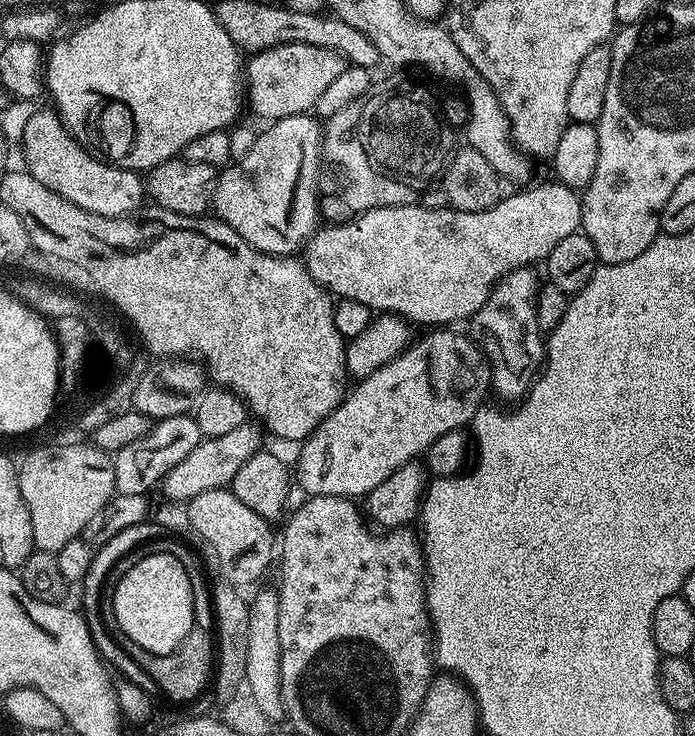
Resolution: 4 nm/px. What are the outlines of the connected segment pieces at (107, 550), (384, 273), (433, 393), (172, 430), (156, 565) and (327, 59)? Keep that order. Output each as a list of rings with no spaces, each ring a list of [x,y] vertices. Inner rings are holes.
[[[143,522],[138,525],[130,526],[128,529],[122,530],[122,534],[114,534],[114,538],[110,538],[110,542],[99,545],[99,547],[93,551],[90,570],[82,582],[82,589],[84,588],[84,608],[82,607],[82,615],[84,621],[88,624],[90,638],[94,642],[96,651],[100,653],[100,659],[104,661],[105,665],[107,665],[113,673],[121,672],[119,675],[123,677],[123,679],[134,682],[134,686],[140,687],[145,694],[150,694],[153,698],[156,698],[161,695],[158,682],[154,682],[154,678],[150,678],[150,674],[146,674],[146,670],[142,670],[142,666],[138,666],[138,662],[134,662],[134,658],[130,658],[128,648],[125,647],[119,639],[116,641],[115,638],[108,633],[108,628],[104,625],[104,616],[100,613],[100,591],[103,590],[104,579],[111,574],[112,567],[114,567],[127,552],[134,551],[139,544],[144,544],[147,540],[160,540],[163,538],[163,526],[150,523],[151,522]]]
[[[551,182],[552,184],[536,184],[525,192],[516,192],[513,196],[505,195],[492,208],[481,212],[458,212],[455,208],[447,206],[440,209],[426,209],[419,203],[403,204],[397,208],[372,208],[353,219],[343,222],[332,222],[327,226],[317,227],[316,231],[308,237],[302,248],[302,263],[308,273],[314,277],[333,297],[342,300],[362,302],[362,306],[372,309],[376,314],[395,314],[413,325],[432,324],[428,326],[452,326],[455,320],[467,321],[476,315],[476,311],[484,304],[493,285],[505,272],[523,266],[535,265],[535,260],[547,261],[550,250],[562,242],[562,238],[570,238],[580,228],[580,202],[581,197],[577,189],[568,188],[565,184]]]
[[[432,330],[421,340],[413,339],[400,355],[386,362],[386,366],[363,377],[357,383],[360,385],[357,388],[355,385],[345,395],[344,403],[339,404],[299,445],[300,461],[296,468],[294,464],[294,480],[300,483],[304,494],[367,497],[374,486],[382,486],[398,466],[406,466],[423,457],[442,434],[471,425],[476,411],[485,403],[484,390],[489,389],[490,373],[485,361],[478,358],[473,341],[467,335],[459,336],[452,331],[456,330]]]
[[[195,415],[171,416],[159,421],[152,431],[138,438],[138,442],[130,442],[130,446],[114,454],[116,492],[122,495],[151,493],[151,488],[155,484],[157,487],[163,481],[164,475],[174,466],[178,466],[178,462],[182,462],[182,458],[186,458],[186,454],[190,454],[190,450],[194,450],[201,439]]]
[[[176,554],[144,556],[134,561],[121,574],[112,592],[112,612],[116,615],[117,626],[124,631],[123,639],[152,656],[170,654],[184,641],[197,623],[196,607],[198,601],[190,590],[186,566],[180,564]]]
[[[279,44],[267,48],[265,52],[257,52],[246,64],[246,100],[252,103],[252,108],[264,119],[264,122],[275,122],[291,116],[302,116],[315,109],[318,98],[342,74],[346,62],[334,50],[322,50],[322,46],[306,46],[305,44]]]

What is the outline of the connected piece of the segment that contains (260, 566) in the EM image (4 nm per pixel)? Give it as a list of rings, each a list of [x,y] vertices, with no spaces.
[[[215,488],[198,494],[187,501],[188,524],[208,543],[216,564],[225,581],[233,586],[252,584],[274,560],[273,525],[263,520],[242,498],[238,498],[228,488]]]

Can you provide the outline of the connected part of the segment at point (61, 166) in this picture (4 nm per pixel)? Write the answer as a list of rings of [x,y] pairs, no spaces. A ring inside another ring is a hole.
[[[53,109],[40,110],[27,118],[22,130],[22,148],[26,170],[32,177],[92,213],[103,217],[126,216],[135,213],[146,200],[146,186],[137,173],[100,159],[78,143]]]

